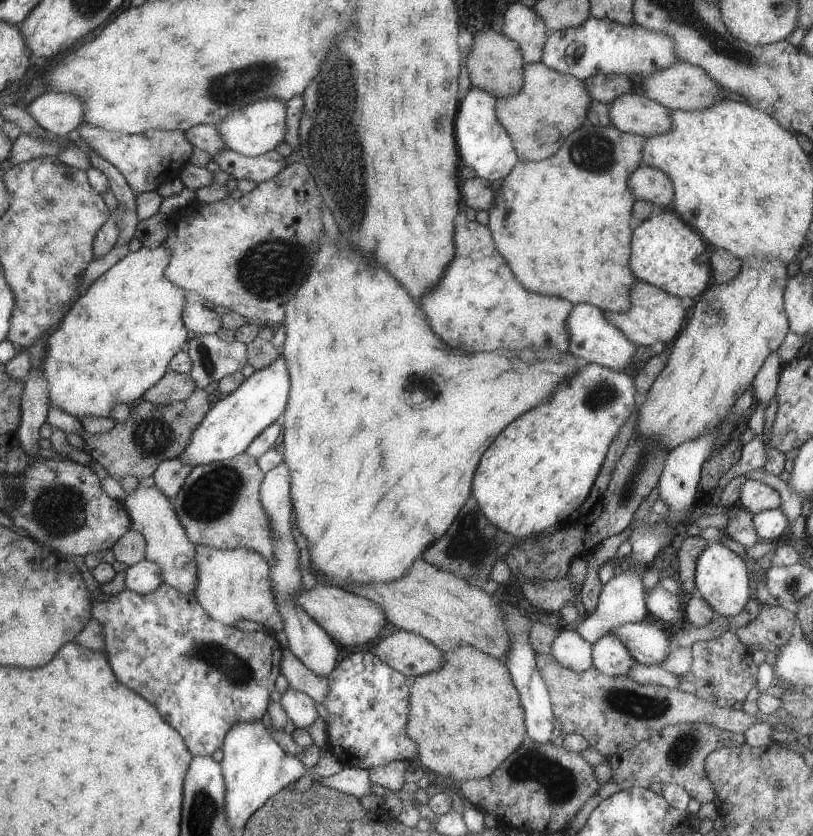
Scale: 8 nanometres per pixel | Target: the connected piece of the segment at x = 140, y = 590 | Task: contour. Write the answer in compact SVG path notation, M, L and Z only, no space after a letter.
M144 558L127 570L127 588L141 595L154 592L164 584L163 569L158 563Z

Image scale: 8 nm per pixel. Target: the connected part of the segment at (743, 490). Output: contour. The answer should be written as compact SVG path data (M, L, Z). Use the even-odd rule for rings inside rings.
M746 479L740 488L739 501L742 508L755 515L768 509L778 509L780 494L765 482Z

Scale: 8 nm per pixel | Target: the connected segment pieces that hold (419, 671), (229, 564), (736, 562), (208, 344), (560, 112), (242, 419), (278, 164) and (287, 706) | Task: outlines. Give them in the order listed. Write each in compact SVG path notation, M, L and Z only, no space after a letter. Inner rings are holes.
M397 629L384 637L372 652L390 668L403 673L409 681L436 672L446 662L444 652L427 637L404 629Z
M195 545L195 557L198 569L195 597L214 620L228 626L249 620L263 624L273 633L283 630L283 616L272 592L270 565L259 552L240 547L215 549L206 545Z
M710 542L701 552L696 567L696 593L706 599L720 616L731 617L742 612L750 602L750 586L748 586L748 568L746 562L723 546L721 542Z
M217 333L193 335L186 351L191 355L193 376L198 389L208 389L233 372L240 371L246 363L247 344L243 341L225 341Z
M542 61L527 63L523 72L523 88L517 95L497 98L496 114L515 143L515 151L520 161L541 161L560 150L567 136L578 131L587 122L587 112L591 110L591 96L585 81L572 75L556 72ZM542 130L554 130L558 138L538 136Z
M280 353L267 367L255 370L233 393L218 397L203 422L195 428L188 446L181 452L185 463L192 466L231 459L244 453L266 427L287 407L290 374L287 359Z
M226 149L212 160L217 162L220 170L224 170L226 174L242 180L253 180L256 183L270 180L288 166L286 159L276 149L272 149L272 152L267 152L264 156L253 157Z
M292 687L282 694L281 705L296 728L305 728L307 730L319 716L316 711L315 700L306 693L297 691Z

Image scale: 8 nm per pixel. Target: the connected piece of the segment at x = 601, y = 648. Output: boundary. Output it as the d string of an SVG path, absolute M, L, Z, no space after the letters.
M612 632L605 634L592 645L592 665L605 675L628 676L634 664L636 660L629 648Z

